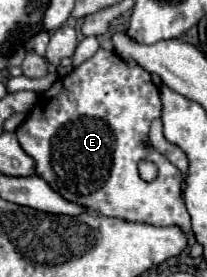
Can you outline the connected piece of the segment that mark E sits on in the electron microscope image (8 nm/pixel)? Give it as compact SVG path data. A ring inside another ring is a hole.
M99 49L91 59L75 67L69 75L57 79L49 91L41 93L39 103L29 111L27 119L19 125L17 139L23 151L35 161L35 173L53 187L63 199L95 211L103 217L117 217L125 221L149 223L155 227L179 225L185 233L191 233L189 213L181 195L181 173L179 169L155 149L137 149L147 141L147 133L153 119L161 117L159 89L151 75L141 67L127 67L113 51ZM153 161L157 165L157 177L143 181L139 175L139 163Z

